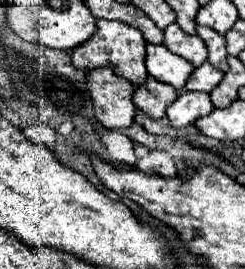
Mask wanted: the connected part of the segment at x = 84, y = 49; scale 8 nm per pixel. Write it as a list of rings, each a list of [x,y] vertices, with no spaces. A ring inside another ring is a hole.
[[[97,19],[97,31],[87,43],[81,43],[73,49],[71,63],[83,71],[97,69],[97,65],[109,65],[117,75],[129,79],[133,85],[143,85],[143,81],[147,79],[143,33],[139,33],[139,29],[133,29],[131,25],[121,23],[121,21]]]

